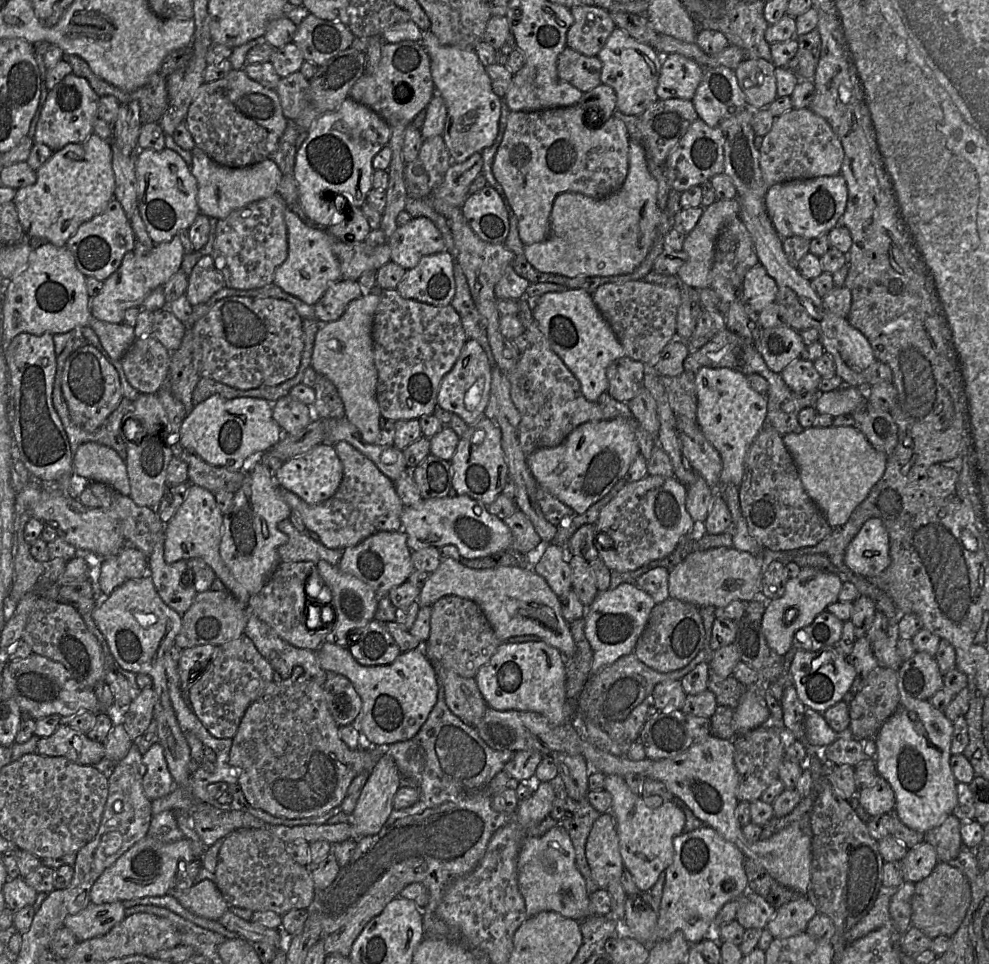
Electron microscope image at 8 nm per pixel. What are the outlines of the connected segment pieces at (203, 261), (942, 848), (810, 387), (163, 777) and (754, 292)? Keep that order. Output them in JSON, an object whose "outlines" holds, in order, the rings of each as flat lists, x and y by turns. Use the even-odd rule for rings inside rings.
{"outlines":[[[205,255,197,261,188,277,186,296,194,306,206,302,223,287,223,274,215,267,212,255]],[[949,815,937,827,924,833,925,841,935,848,940,862,950,862,958,856,963,845,960,826,960,820]],[[799,358,787,365,780,374,787,386,796,393,820,391,822,377,809,360]],[[153,744,142,755,142,762,146,767,142,787,147,798,153,801,168,795,174,789,175,781,169,772,161,744]],[[760,263,746,273,742,284,743,301,755,312,760,312,776,301,777,284]]]}

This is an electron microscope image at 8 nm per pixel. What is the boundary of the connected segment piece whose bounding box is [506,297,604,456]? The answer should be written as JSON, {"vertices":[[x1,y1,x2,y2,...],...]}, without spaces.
{"vertices":[[522,297,518,302,518,317,525,327,528,347,521,353,514,369,506,372,510,382,511,399,520,414,519,443,526,456,542,448,560,445,566,437,579,425,604,419,598,402,589,401,583,394,580,382,553,351,546,336,540,331,532,315,532,300]]}

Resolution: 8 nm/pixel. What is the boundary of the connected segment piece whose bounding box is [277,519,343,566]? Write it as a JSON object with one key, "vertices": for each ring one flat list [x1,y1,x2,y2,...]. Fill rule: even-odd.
{"vertices":[[290,519,280,521,277,528,288,536,287,542,278,548,281,562,312,561,316,564,325,560,332,565,339,565,342,549,329,549,314,540,308,532,299,532]]}

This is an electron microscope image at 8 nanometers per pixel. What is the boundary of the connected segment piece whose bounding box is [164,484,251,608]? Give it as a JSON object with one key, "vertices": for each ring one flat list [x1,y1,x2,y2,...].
{"vertices":[[195,484,186,491,185,498,173,517,166,523,164,557,167,563,200,557,214,570,216,576,224,583,226,590,248,607,250,593,233,576,220,554,223,533,223,513,219,509,214,493]]}

